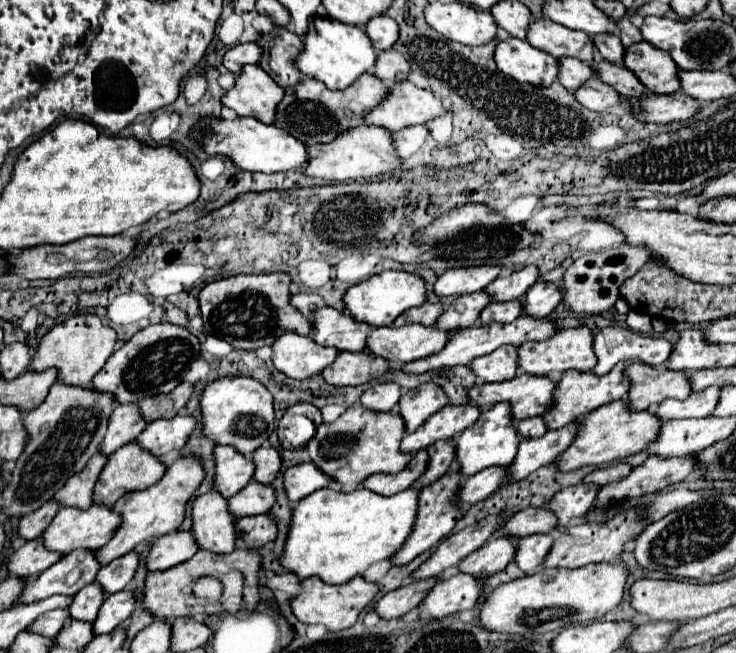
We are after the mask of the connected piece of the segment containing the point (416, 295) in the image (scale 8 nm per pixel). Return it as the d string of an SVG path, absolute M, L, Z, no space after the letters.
M383 270L371 276L369 280L351 286L345 294L345 306L353 314L353 318L359 322L367 322L371 326L391 326L401 312L413 306L421 306L425 300L427 300L425 280L419 274L405 270Z

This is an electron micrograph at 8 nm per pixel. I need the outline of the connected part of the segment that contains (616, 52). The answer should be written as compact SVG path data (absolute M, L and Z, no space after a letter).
M599 34L599 36L593 36L593 42L595 42L595 48L599 50L599 54L605 60L621 64L625 50L623 50L621 40L619 40L617 34Z

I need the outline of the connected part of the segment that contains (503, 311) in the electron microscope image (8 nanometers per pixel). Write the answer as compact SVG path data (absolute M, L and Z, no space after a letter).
M509 300L509 302L491 302L491 306L485 306L479 320L481 324L489 322L513 322L523 314L523 300Z

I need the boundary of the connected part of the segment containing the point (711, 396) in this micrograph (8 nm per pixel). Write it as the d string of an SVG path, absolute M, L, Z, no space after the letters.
M709 386L701 392L691 392L687 400L675 400L667 398L665 402L659 404L657 416L661 420L671 420L671 418L703 418L711 416L713 410L719 404L719 386Z

